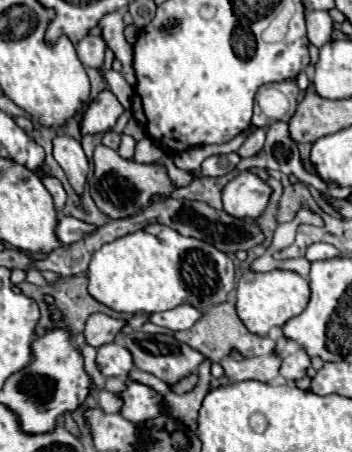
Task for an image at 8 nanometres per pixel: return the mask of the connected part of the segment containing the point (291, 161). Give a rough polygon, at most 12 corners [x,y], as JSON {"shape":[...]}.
{"shape":[[269,125],[261,153],[241,159],[239,171],[253,167],[293,173],[327,193],[319,177],[309,175],[299,159],[289,125]]}

